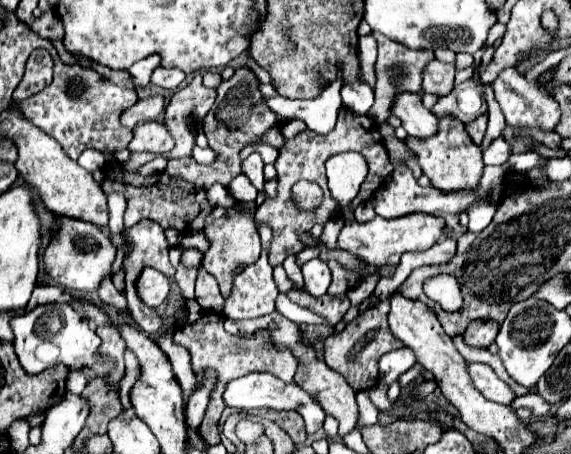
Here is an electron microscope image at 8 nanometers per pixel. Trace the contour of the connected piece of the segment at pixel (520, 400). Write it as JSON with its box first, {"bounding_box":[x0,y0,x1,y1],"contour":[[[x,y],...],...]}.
{"bounding_box":[510,394,551,417],"contour":[[[527,394],[516,397],[510,404],[510,407],[514,410],[520,407],[528,408],[531,410],[532,416],[536,417],[547,415],[551,408],[538,394]]]}

